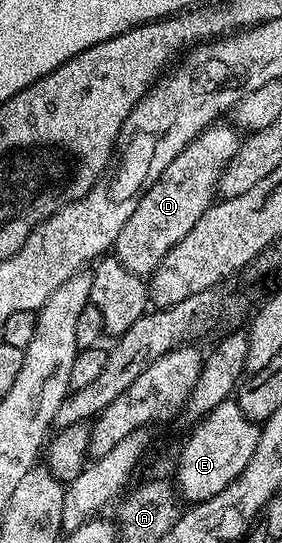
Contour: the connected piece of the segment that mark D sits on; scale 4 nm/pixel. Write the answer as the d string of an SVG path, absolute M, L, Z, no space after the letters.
M231 124L221 125L199 133L166 167L164 174L145 191L138 207L134 207L134 215L126 219L126 227L122 227L116 240L114 255L130 271L151 275L162 263L165 255L214 204L220 176L224 174L226 166L236 158L242 146L241 134Z

